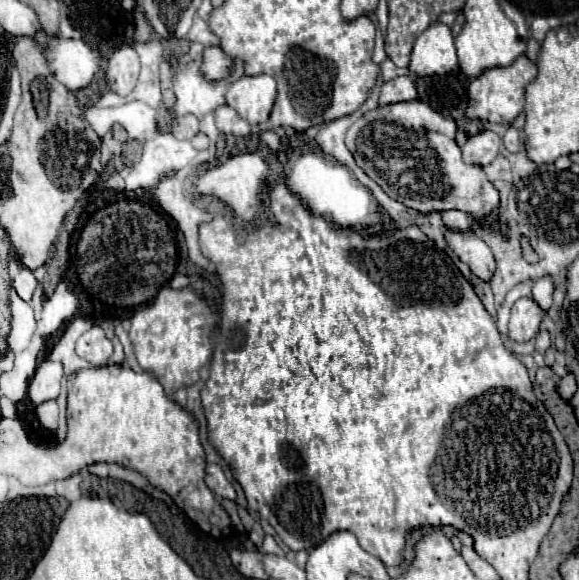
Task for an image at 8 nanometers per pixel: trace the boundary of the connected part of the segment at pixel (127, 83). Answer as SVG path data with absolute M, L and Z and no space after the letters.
M122 44L108 58L106 82L110 84L110 88L116 94L128 96L134 90L134 86L136 86L138 72L140 72L140 62L138 62L136 50L132 46L128 46L128 44Z

